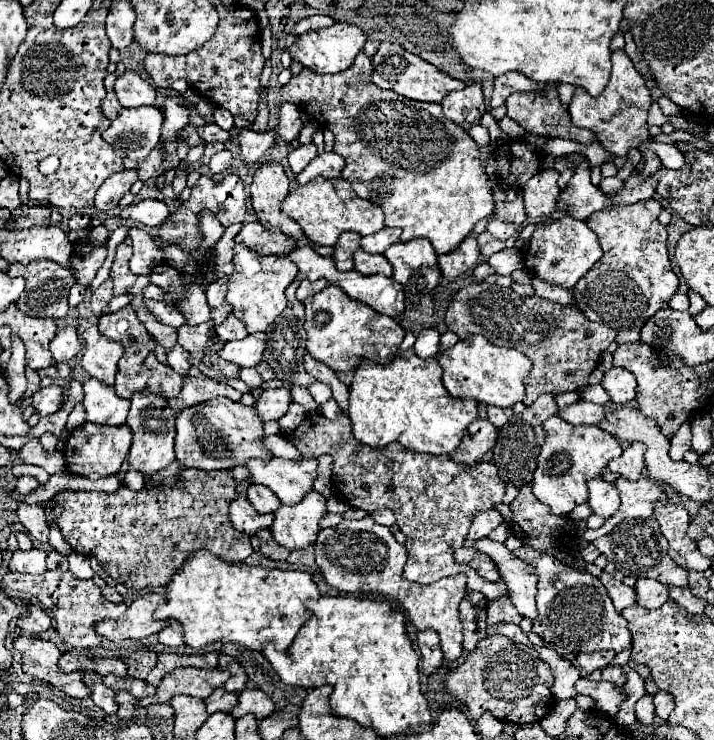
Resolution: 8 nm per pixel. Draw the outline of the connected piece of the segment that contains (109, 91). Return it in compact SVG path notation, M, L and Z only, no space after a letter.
M108 73L106 79L104 79L106 97L104 97L104 101L102 101L102 111L104 111L104 115L106 115L110 121L116 119L118 113L120 113L120 109L122 109L122 105L120 105L118 99L116 99L116 93L114 93L114 79L116 79L116 73Z

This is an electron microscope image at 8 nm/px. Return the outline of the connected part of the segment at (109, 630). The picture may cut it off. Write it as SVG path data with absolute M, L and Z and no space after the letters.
M158 593L138 597L138 599L134 599L134 603L126 609L126 613L120 619L98 621L96 633L100 633L108 641L144 639L148 635L154 635L168 625L168 621L154 619L154 611L162 601L164 601L162 595L158 595Z

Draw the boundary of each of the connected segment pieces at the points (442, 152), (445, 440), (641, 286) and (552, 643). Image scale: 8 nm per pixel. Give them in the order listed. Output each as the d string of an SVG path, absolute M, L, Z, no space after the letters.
M364 53L356 57L352 67L336 75L318 75L312 69L302 67L298 75L292 75L288 85L280 87L280 97L294 103L320 129L330 129L334 133L334 151L346 161L342 179L352 185L358 197L382 207L386 227L402 229L400 241L426 237L438 255L454 251L480 219L494 213L492 191L478 159L476 143L460 125L442 115L438 103L418 103L380 89L370 81L372 71L372 61Z
M412 349L398 355L388 365L378 365L372 361L362 361L354 371L354 379L350 385L350 407L348 417L352 421L352 433L360 443L370 447L386 447L392 441L402 443L404 447L418 453L452 453L462 437L466 427L478 419L478 403L472 399L452 399L442 385L442 371L436 359L420 359L412 353Z
M656 199L648 201L638 201L632 205L624 207L606 207L602 211L592 213L586 223L588 227L598 235L600 247L604 251L602 259L574 285L572 293L578 303L578 309L596 323L606 323L608 327L620 331L620 329L630 329L630 331L640 331L644 321L650 319L654 313L660 309L668 307L670 297L678 289L678 277L672 271L668 251L666 251L666 227L658 223L658 215L662 211L662 205Z
M528 545L516 549L514 555L532 565L534 573L538 575L538 619L532 621L532 631L540 635L550 649L558 651L560 655L578 655L602 649L612 649L620 653L630 647L628 621L614 609L612 599L608 597L608 591L598 577L590 575L588 571L564 565L552 555L536 551Z

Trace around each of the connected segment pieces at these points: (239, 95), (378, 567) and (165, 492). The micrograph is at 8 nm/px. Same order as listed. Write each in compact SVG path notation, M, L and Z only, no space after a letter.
M220 7L218 29L202 47L180 55L148 55L146 57L146 73L152 77L156 87L168 89L172 81L186 79L192 83L200 95L224 109L228 109L234 117L242 115L246 121L254 121L258 113L260 101L260 73L264 67L262 51L260 51L260 27L256 21L256 13L248 7Z
M370 515L360 521L342 521L336 527L322 529L314 543L314 555L318 571L326 583L338 591L356 593L360 597L396 601L412 619L416 629L436 629L440 635L440 647L446 659L458 659L462 655L462 623L458 617L458 605L466 593L466 577L462 573L440 579L432 585L420 585L404 579L402 569L406 563L406 549L400 545L392 531L378 525Z
M184 469L180 473L180 483L176 487L150 487L142 491L130 491L122 485L116 493L100 491L60 491L48 501L48 509L54 517L54 503L62 505L60 517L54 517L54 525L62 531L64 539L72 545L76 553L96 557L110 577L128 587L162 587L172 581L172 575L182 569L184 561L198 551L210 551L212 555L228 561L240 563L252 555L250 535L232 529L228 521L228 501L236 493L236 481L230 471L202 471L202 469Z

